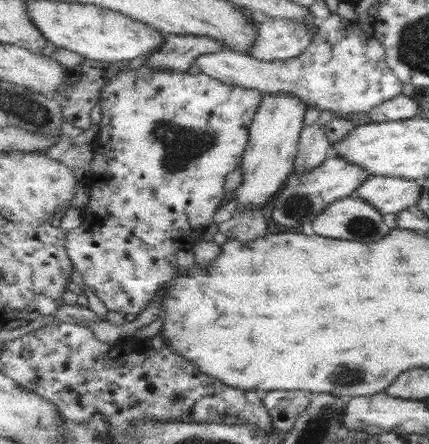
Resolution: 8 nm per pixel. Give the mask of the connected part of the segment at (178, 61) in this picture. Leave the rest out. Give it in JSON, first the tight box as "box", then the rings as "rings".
{"box":[145,35,224,72],"rings":[[[167,35],[167,42],[156,54],[147,57],[145,66],[188,72],[197,59],[224,50],[216,40],[193,35]]]}

